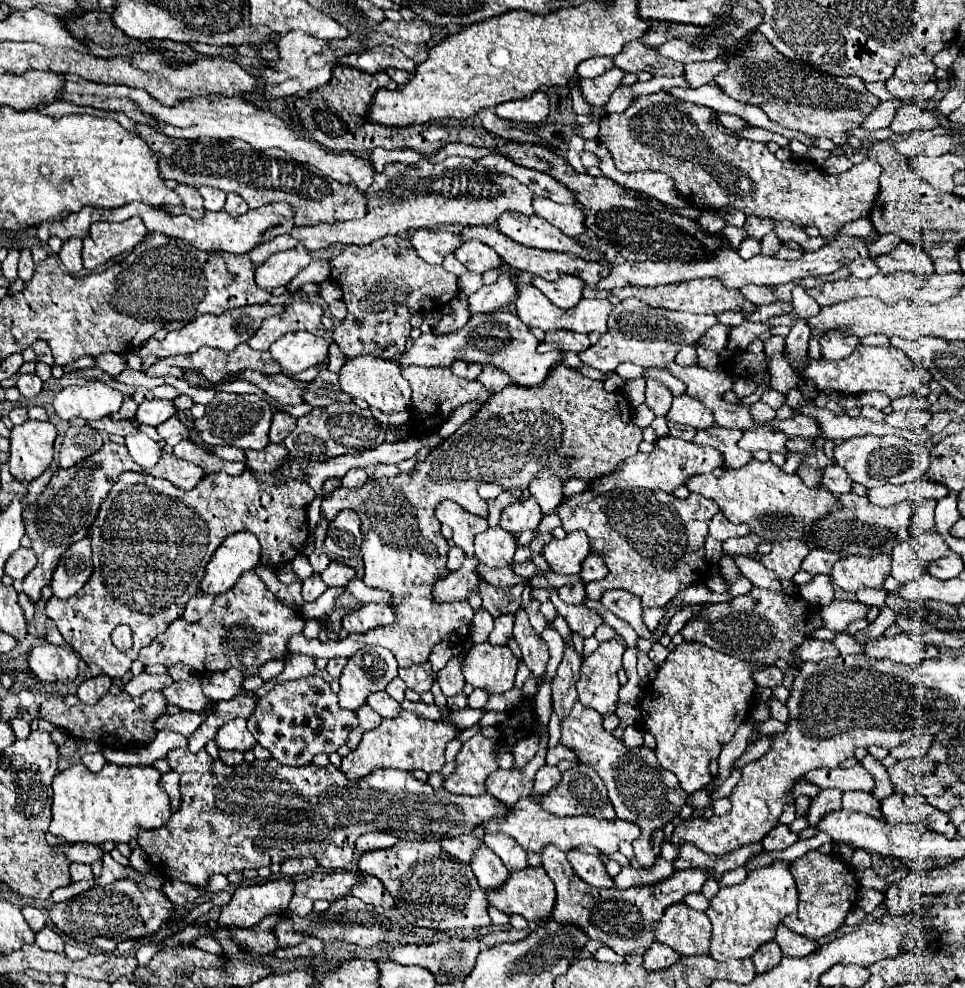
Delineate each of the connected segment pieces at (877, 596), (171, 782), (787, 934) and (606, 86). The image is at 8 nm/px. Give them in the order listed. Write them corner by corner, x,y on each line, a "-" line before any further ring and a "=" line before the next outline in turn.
858,589
856,591
856,599
864,605
872,605
872,607
878,607
882,609
886,603
886,591
882,589
=
174,771
162,775
162,781
160,781
162,789
170,795
170,809
172,809
172,813
176,813
178,807
180,807
180,789
178,789
178,781
180,781
180,777
178,777
178,773
174,773
=
778,925
776,943
780,945
782,953
790,955
790,957
808,957
808,955
812,955
818,949
816,941
810,941
810,939
798,935
798,933
792,933
784,925
=
610,69
608,73
604,73
602,77
594,77
594,79
580,79
580,93
584,97
584,101
592,107
602,107
606,105
606,101
610,99
612,91
620,85
624,73
618,73
618,69

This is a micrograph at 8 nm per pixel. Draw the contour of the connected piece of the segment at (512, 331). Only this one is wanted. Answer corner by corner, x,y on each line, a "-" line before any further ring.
496,311
470,317
470,321
458,329
456,333
450,333
450,337
430,337
430,335
420,335
412,347
402,353
400,367
410,367
410,365
420,365
420,367
432,367
432,365
452,365
454,359
464,359
472,363
490,363
494,367
500,367
506,371
514,383
524,385
524,387
534,387
542,383
552,367
552,363
562,359
560,351
550,351
548,355
540,355
536,351
536,337
530,333
530,329
510,313

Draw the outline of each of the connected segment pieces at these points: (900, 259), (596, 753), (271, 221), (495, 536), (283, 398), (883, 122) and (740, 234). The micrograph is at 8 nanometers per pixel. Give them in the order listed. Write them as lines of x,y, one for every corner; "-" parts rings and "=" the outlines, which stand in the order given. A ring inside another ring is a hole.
900,243
894,253
888,253
886,257
876,257
874,261
884,275
892,275
898,271
914,273
918,277
934,275
934,265
930,257
926,257
920,249
914,249
910,243
=
580,701
574,703
572,711
560,721
560,745
572,749
580,763
590,765
608,789
608,797
616,809
616,815
624,821
632,821
640,827
640,837
632,843
640,867
650,869
656,861
652,851
652,833
664,829
664,825
680,815
688,793
676,781
676,775
666,771
656,759
656,751
648,747
628,749
622,739
616,739
602,727
602,717
594,709
586,709
=
128,203
122,205
118,209
112,211
94,211
92,221
106,221
106,223
116,223
116,221
126,221
130,217
142,217
144,225
148,227
148,231
162,231
170,237
176,239
184,239
188,243
192,243
196,249
200,251
228,251
228,253
248,253
250,249
254,249
254,245
258,245
260,241
270,241
278,235
290,233
290,229
294,227
294,207
286,205
286,203
272,203
272,205
264,205
260,209
248,211
246,215
240,217
232,217
226,211
206,211
204,217
200,221
190,219
188,215
178,215
178,217
168,217
164,211
142,205
142,203
=
488,529
474,539
476,557
488,567
508,567
516,551
516,539
504,529
=
250,371
250,373
242,373
238,377
258,385
260,389
264,389
268,393
268,397
274,403
278,403
278,405
298,405
300,403
300,395
304,393
304,387
306,387
306,383
292,381
284,373
278,373
274,377
266,377
264,373
=
882,101
872,113
864,117
864,121
860,123
860,129
876,131
876,129
888,127
890,121
894,119
894,109
898,109
898,105
904,105
904,101
=
728,225
728,227
722,231
722,237
726,237
726,241
730,241
728,247
738,249
738,247
742,245
742,241
748,239
748,233
746,233
744,227
732,227
732,225

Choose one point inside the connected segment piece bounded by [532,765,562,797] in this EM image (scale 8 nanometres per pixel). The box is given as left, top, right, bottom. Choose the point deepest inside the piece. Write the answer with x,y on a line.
548,776

